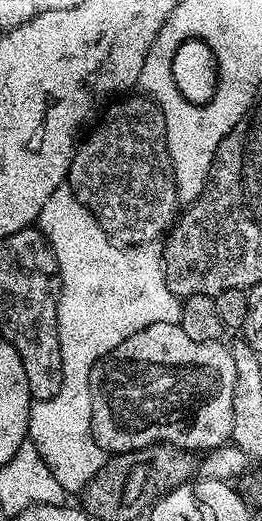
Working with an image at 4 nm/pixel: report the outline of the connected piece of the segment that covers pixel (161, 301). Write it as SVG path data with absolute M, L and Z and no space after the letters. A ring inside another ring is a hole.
M70 186L59 187L45 201L37 220L38 230L47 238L47 244L59 262L61 290L59 293L59 348L61 349L61 389L48 399L32 402L27 433L29 440L44 458L49 470L61 488L68 493L82 492L90 479L102 469L105 452L97 445L91 432L91 371L95 362L113 350L125 337L158 323L178 323L181 317L181 299L167 288L167 277L163 274L163 260L158 250L151 245L124 247L114 242L101 229L101 225L77 201Z

